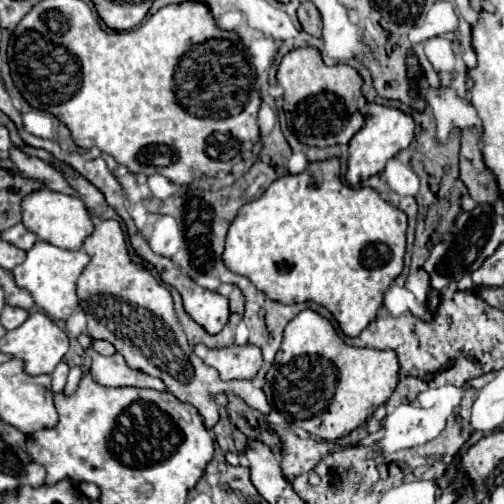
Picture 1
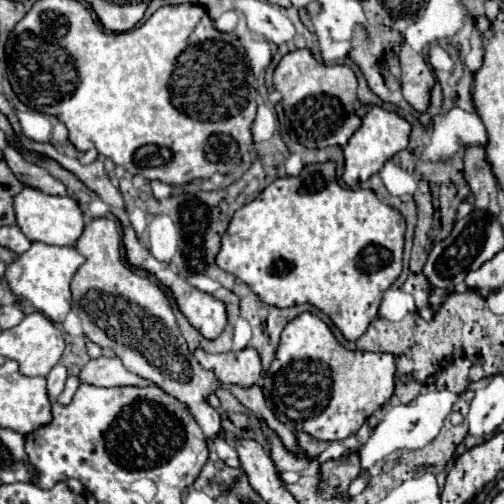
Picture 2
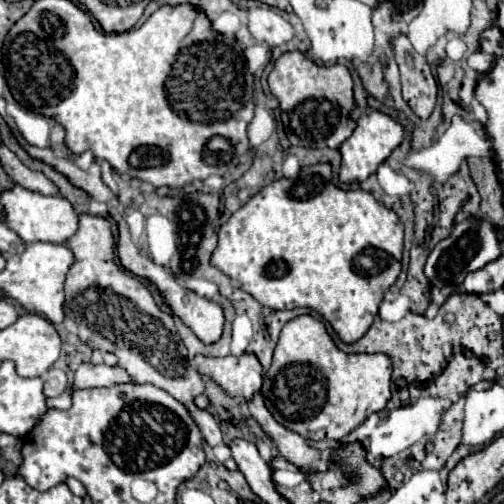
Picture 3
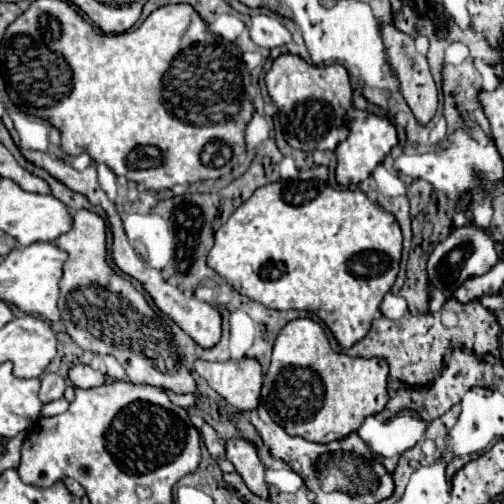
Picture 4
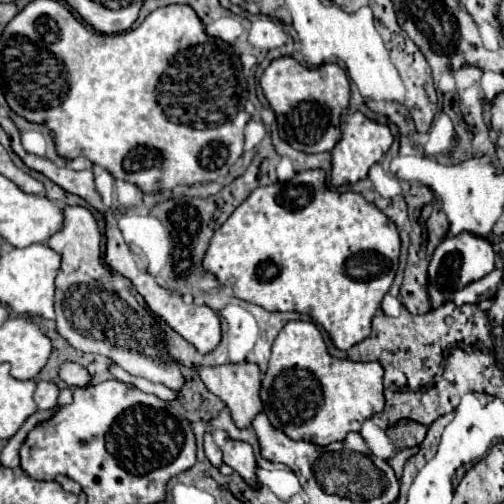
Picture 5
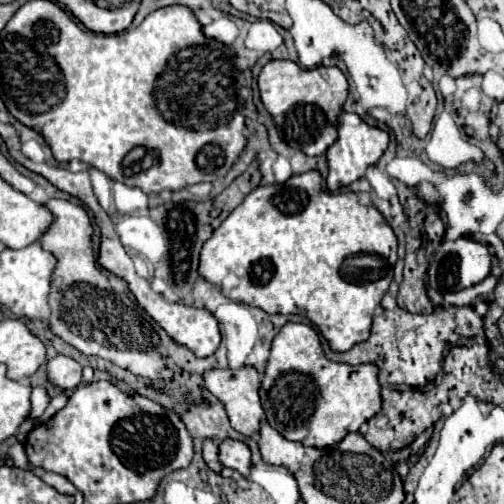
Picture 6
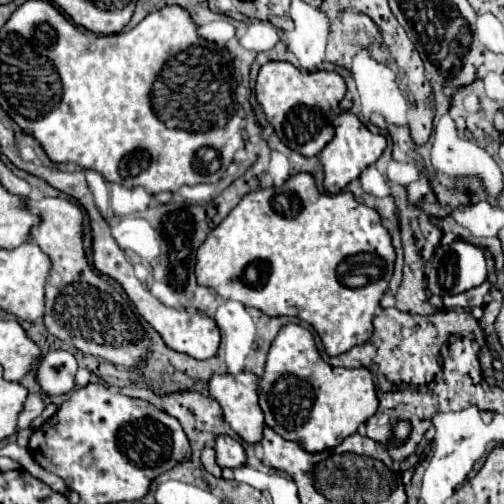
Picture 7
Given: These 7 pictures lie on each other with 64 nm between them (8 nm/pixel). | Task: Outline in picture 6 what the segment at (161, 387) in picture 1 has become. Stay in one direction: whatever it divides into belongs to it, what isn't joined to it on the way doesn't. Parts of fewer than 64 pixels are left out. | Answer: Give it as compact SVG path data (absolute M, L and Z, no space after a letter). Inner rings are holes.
M56 356L48 360L48 378L62 390L74 390L78 384L82 384L82 368L70 356Z

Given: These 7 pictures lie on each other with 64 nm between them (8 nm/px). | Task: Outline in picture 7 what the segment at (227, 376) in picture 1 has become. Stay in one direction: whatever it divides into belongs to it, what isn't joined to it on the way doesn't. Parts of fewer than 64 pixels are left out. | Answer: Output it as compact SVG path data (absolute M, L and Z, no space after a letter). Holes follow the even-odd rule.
M240 372L240 374L216 374L212 380L208 380L210 396L216 398L222 406L224 418L230 424L230 428L246 442L258 444L262 440L262 428L264 428L264 412L258 406L258 376L252 372Z

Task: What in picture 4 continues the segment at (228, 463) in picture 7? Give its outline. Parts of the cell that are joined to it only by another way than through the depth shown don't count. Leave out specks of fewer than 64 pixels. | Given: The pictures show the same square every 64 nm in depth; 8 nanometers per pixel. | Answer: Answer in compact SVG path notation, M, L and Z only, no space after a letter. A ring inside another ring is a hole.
M232 438L226 442L226 458L234 464L236 472L244 478L246 486L260 498L270 496L268 484L264 480L266 466L260 462L256 446L252 442L246 442L242 438Z

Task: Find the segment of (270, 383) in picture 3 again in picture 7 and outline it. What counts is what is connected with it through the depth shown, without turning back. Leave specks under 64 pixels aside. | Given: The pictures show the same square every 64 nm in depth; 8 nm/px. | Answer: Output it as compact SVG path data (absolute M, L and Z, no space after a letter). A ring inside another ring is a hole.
M286 324L268 352L266 370L260 378L260 408L266 416L266 424L286 440L298 442L308 452L322 452L338 446L346 436L354 434L378 410L378 394L368 368L336 368L322 360L314 336L300 324Z

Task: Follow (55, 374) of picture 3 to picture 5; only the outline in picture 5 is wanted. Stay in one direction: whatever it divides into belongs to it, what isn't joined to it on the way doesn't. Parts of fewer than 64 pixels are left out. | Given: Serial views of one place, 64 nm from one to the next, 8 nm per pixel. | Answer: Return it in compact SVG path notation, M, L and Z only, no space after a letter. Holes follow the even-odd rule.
M42 380L34 392L34 400L38 404L40 410L44 408L52 408L56 402L58 402L58 396L60 396L60 388L56 382L48 382L48 380Z

